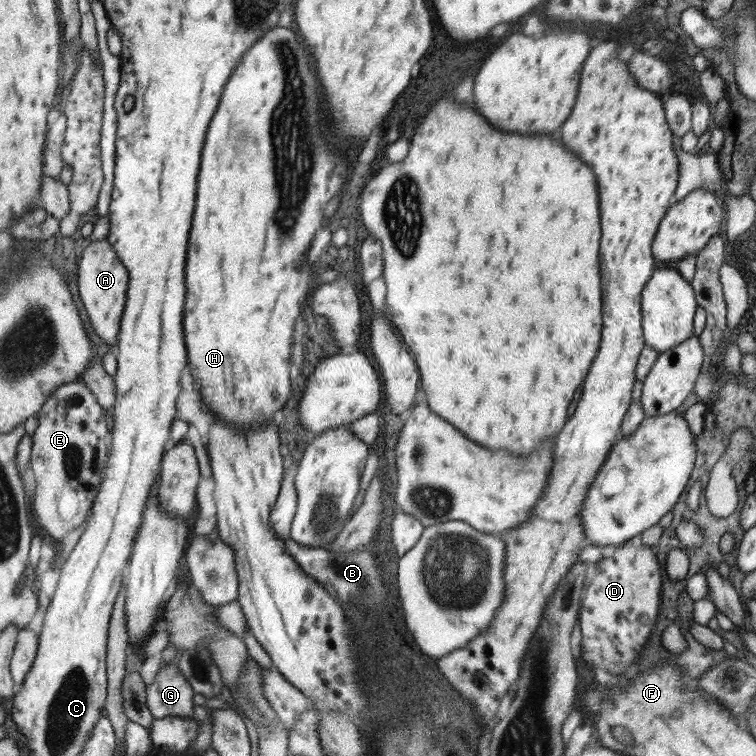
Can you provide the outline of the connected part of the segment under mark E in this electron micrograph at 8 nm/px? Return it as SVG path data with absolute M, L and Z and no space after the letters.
M73 381L58 386L39 407L36 413L37 426L30 435L32 442L30 448L30 461L28 470L31 470L35 493L30 501L33 514L37 517L37 525L41 527L49 537L60 540L65 534L75 530L89 517L91 504L106 467L108 457L109 416L95 400L94 394L84 384Z

